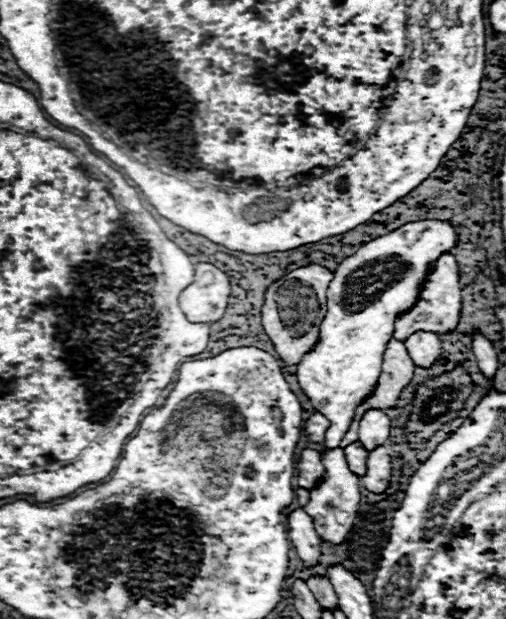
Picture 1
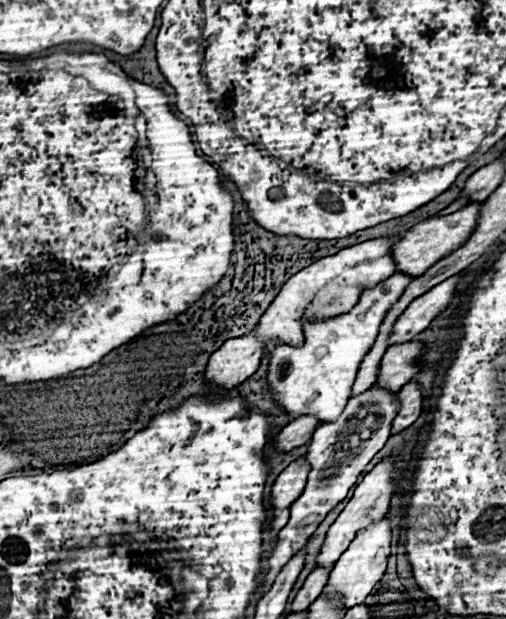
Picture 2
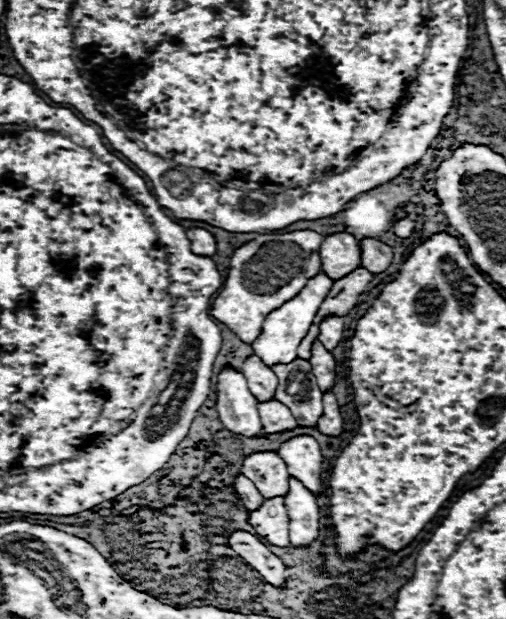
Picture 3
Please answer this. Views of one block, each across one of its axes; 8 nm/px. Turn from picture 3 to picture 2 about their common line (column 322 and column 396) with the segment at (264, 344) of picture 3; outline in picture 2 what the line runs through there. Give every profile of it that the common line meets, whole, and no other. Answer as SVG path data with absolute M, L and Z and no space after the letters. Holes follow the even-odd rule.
M392 274L386 278L386 282L378 282L378 286L362 290L362 298L354 310L340 314L338 318L326 318L322 322L304 322L302 348L272 342L268 350L270 364L266 382L274 404L292 420L308 414L316 416L318 426L338 418L346 406L346 396L350 394L358 366L378 336L382 316L402 296L410 278L412 276L406 274Z

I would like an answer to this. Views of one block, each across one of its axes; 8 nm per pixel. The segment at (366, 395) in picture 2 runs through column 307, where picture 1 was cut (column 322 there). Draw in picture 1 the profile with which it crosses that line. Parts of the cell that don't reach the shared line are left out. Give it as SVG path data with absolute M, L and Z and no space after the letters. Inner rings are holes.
M326 448L322 454L322 464L326 470L326 480L320 484L320 488L310 492L310 502L304 506L304 512L314 518L316 534L322 538L322 542L328 544L342 544L348 536L348 532L354 526L354 518L360 504L360 482L350 472L346 460L344 460L344 448Z

